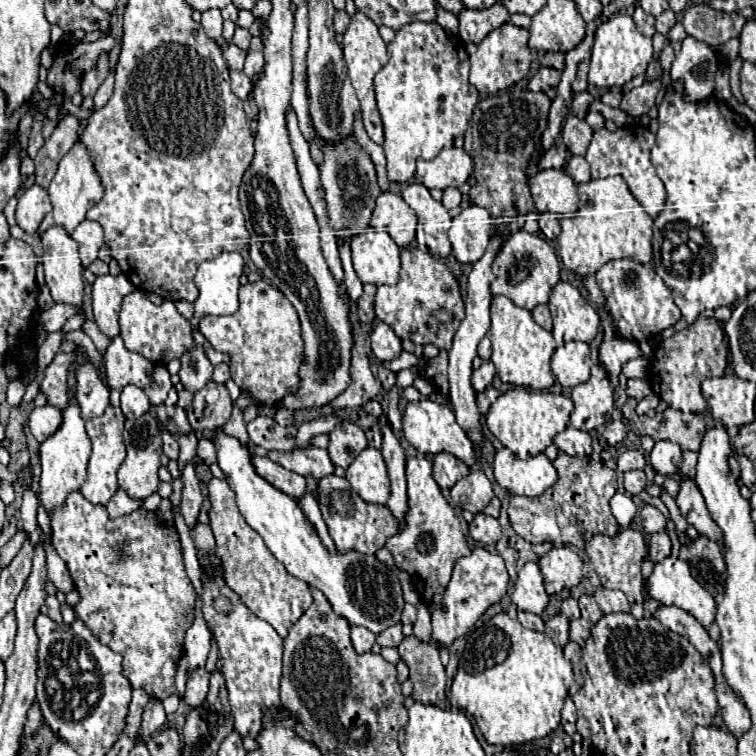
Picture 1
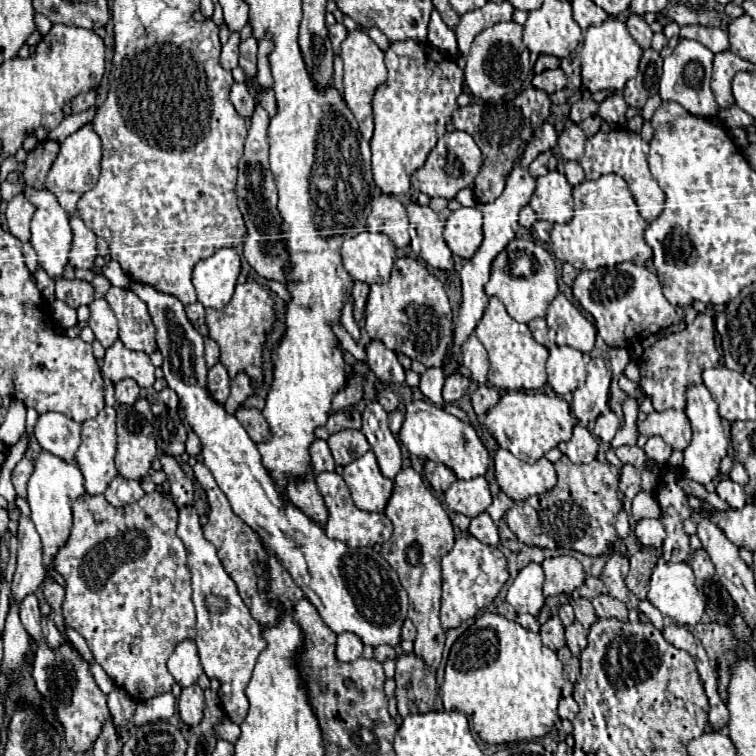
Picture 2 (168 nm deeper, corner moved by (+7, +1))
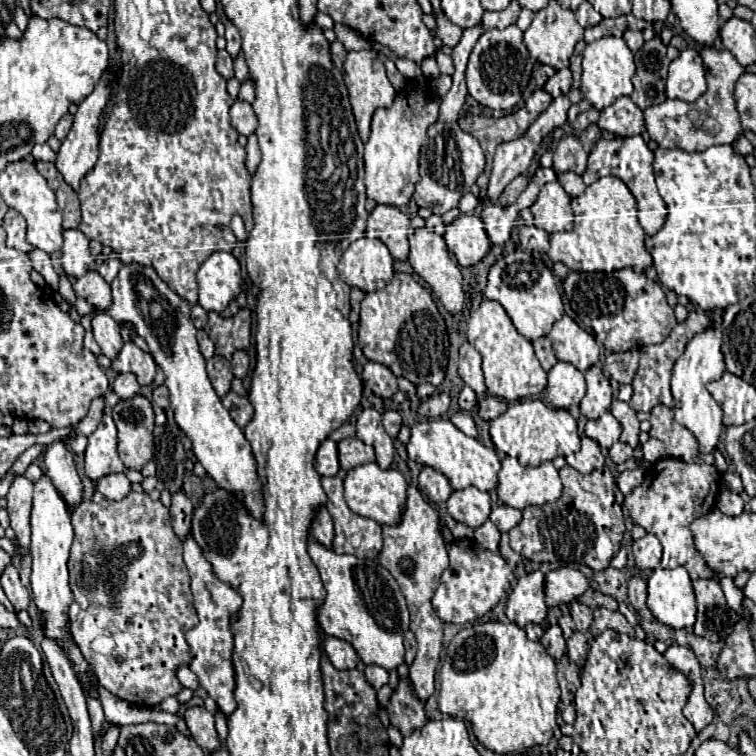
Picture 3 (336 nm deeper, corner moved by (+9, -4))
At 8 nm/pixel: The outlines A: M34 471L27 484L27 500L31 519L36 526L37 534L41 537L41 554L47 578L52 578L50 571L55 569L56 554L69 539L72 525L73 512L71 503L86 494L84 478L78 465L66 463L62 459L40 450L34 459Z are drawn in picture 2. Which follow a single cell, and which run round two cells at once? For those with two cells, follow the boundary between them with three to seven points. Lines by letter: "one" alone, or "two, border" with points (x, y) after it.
A: one

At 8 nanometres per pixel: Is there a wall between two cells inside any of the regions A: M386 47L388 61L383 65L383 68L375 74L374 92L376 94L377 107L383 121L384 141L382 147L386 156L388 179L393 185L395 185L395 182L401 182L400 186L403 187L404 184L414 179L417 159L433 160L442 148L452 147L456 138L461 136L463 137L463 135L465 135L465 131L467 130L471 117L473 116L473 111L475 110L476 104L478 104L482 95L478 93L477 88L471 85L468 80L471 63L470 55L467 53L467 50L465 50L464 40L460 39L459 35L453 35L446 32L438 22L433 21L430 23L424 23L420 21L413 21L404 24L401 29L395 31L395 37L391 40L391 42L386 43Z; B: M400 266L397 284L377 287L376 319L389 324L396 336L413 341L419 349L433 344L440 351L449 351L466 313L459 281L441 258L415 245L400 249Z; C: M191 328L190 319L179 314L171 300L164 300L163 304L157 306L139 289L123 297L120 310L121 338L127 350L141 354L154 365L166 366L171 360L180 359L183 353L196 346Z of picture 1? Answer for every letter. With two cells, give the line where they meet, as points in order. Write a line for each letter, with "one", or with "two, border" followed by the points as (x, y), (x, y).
A: one
B: one
C: one

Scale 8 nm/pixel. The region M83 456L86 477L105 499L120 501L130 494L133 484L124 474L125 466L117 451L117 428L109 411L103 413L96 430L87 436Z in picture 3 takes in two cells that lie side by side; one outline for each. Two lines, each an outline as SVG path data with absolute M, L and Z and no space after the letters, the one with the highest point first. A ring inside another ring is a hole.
M105 411L96 430L87 436L84 469L86 477L97 484L103 476L125 470L117 451L117 428L111 413Z
M123 471L103 476L95 485L95 490L98 490L105 499L120 501L124 500L130 494L132 486L133 484L131 484Z

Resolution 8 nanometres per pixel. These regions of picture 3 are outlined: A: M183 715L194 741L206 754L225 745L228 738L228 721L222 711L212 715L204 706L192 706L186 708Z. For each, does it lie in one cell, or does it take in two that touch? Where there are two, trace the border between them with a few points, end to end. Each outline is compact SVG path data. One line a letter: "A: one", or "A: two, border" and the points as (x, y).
A: two, border (215, 715), (214, 729), (222, 745)

